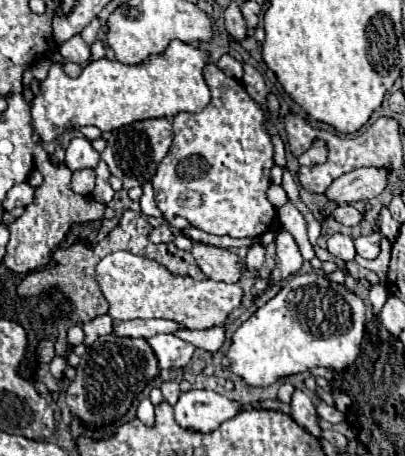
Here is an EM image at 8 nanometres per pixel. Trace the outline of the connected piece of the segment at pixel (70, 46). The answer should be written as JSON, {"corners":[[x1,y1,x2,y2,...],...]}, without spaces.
{"corners":[[76,34,61,45,60,52,65,61,80,64,80,66,84,66,90,58,90,46,82,40,80,34]]}

